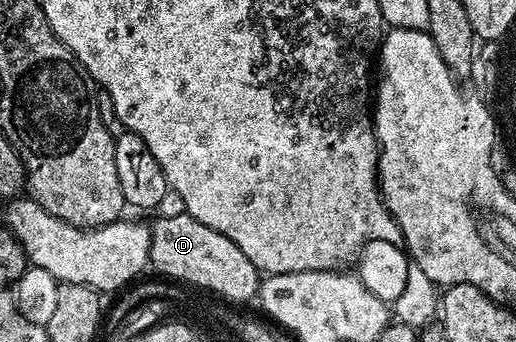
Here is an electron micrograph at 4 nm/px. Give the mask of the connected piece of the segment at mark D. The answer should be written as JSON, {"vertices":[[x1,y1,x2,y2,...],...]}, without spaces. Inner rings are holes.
{"vertices":[[186,214,177,218,159,216,156,224,150,225,151,258,150,267,156,273,175,273,175,276,187,276,188,280,199,281,200,284,210,285,216,297,224,301,251,300,259,295,261,273,259,269,225,238,225,234,217,234,217,230,209,230,205,222,197,222,197,218]]}

